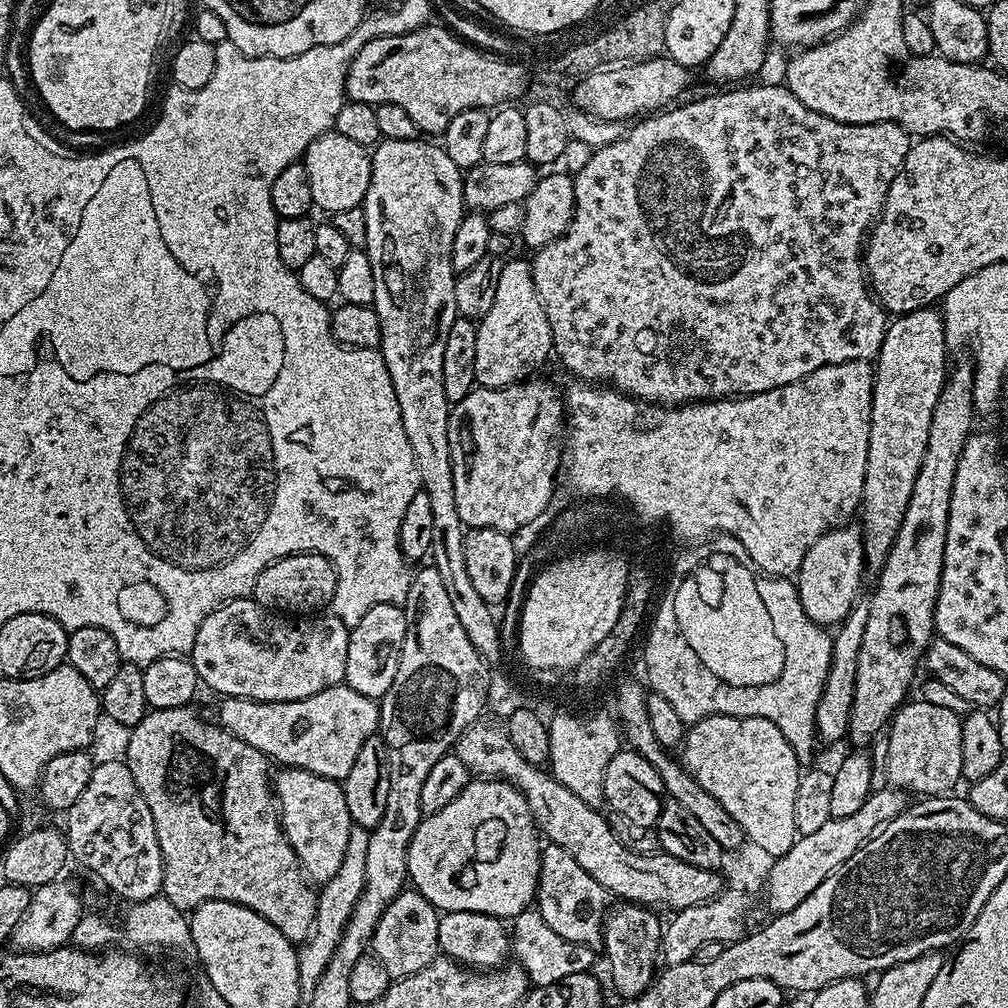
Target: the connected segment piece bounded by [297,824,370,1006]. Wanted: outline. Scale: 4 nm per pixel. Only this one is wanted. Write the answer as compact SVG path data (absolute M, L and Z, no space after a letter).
M357 824L350 828L349 841L346 844L345 857L334 876L321 885L317 893L316 914L313 930L307 939L299 945L299 994L301 1005L307 1006L314 994L314 986L322 976L322 971L333 957L334 950L344 933L346 922L357 904L358 898L365 886L366 853L369 846L370 830Z

